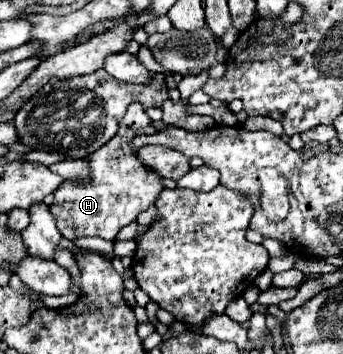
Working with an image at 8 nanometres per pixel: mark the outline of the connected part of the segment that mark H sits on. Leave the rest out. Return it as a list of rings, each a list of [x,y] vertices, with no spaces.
[[[130,106],[126,120],[122,120],[122,130],[118,130],[118,134],[106,146],[102,146],[102,150],[90,154],[90,180],[64,180],[54,192],[50,212],[54,214],[64,238],[76,240],[84,236],[98,236],[104,240],[114,240],[124,226],[136,222],[140,212],[156,204],[160,192],[164,190],[162,176],[148,168],[130,148],[130,142],[138,136],[138,130],[150,124],[152,120],[142,110],[142,106]]]

